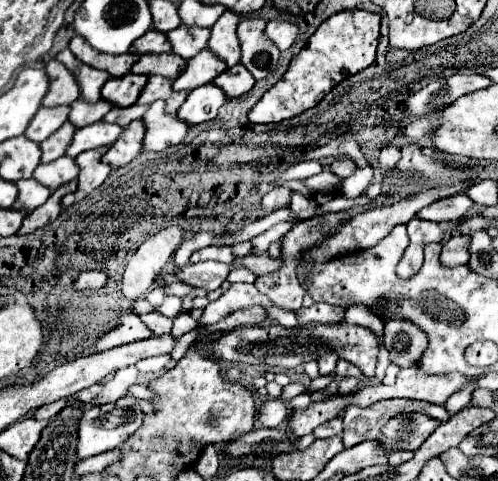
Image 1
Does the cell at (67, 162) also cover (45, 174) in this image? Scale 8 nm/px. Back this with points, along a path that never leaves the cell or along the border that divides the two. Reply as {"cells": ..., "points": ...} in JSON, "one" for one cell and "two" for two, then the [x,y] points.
{"cells":"one","points":[[56,169]]}

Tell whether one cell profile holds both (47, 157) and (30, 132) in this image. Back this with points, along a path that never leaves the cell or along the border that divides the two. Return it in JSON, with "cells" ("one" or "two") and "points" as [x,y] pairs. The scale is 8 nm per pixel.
{"cells":"two","points":[[39,144],[53,135],[68,120]]}

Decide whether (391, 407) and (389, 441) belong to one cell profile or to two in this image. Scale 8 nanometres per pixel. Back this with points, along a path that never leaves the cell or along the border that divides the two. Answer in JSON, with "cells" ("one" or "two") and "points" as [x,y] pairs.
{"cells":"two","points":[[377,440],[386,422],[389,422],[389,419],[397,415],[418,413],[428,415],[442,422]]}

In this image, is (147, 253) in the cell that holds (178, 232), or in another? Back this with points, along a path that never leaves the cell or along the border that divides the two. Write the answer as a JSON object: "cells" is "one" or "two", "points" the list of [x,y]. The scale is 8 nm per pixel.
{"cells":"one","points":[[164,248]]}

